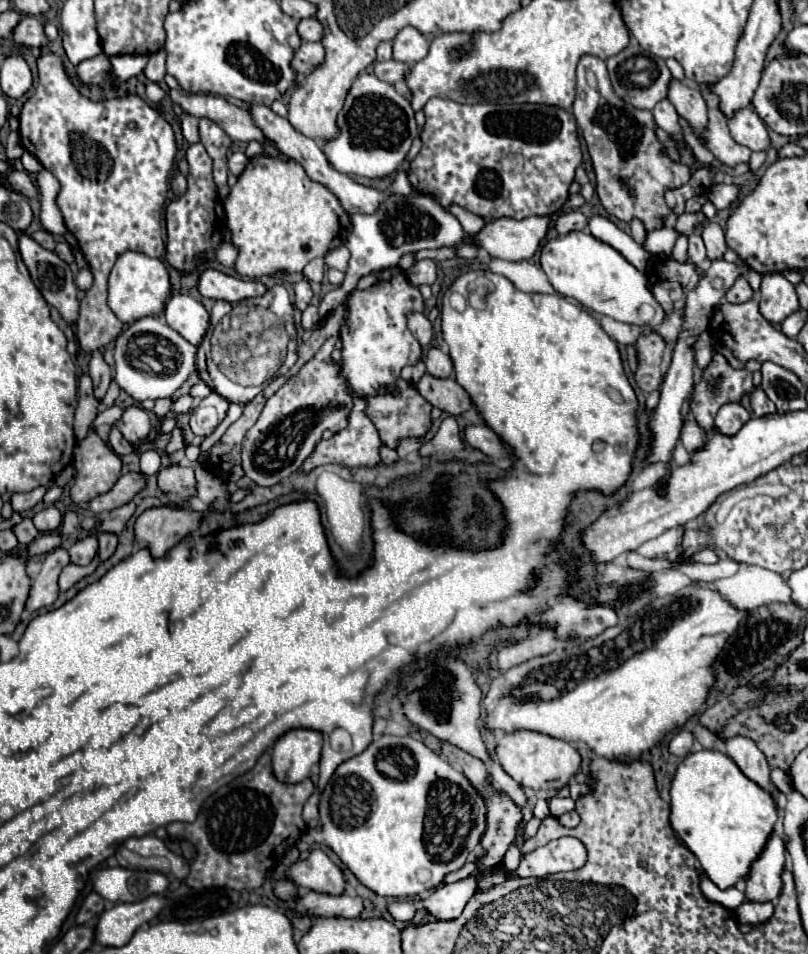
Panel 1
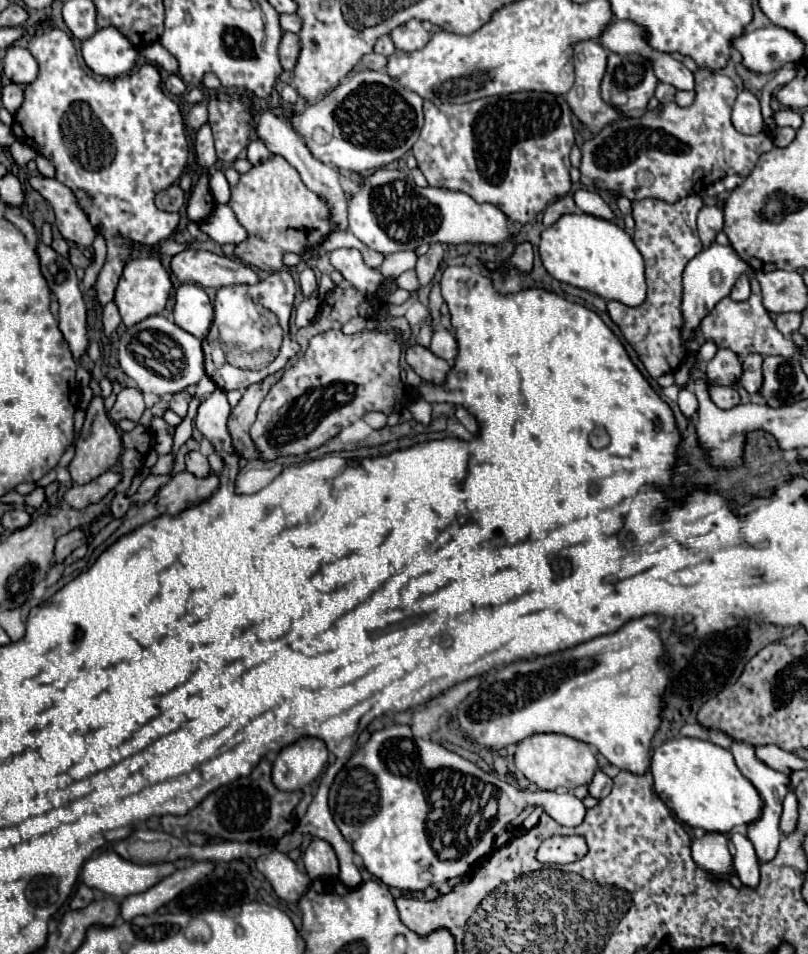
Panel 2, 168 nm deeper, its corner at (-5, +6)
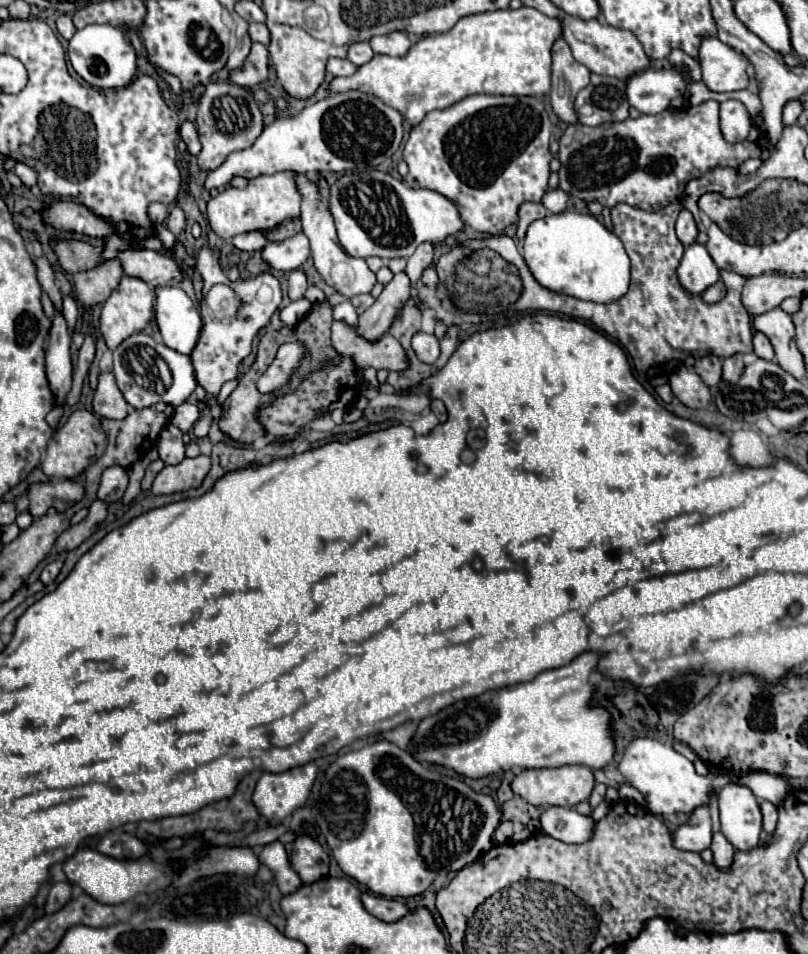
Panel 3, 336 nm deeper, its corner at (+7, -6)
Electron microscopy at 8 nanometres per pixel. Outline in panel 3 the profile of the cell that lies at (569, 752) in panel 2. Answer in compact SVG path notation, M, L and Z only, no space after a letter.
M569 764L569 766L559 766L559 768L529 768L523 770L521 774L517 774L511 782L511 790L515 794L519 794L521 798L525 798L529 804L533 806L565 806L565 808L573 808L577 802L583 802L589 798L591 790L593 790L593 772L591 768L583 766L583 764Z

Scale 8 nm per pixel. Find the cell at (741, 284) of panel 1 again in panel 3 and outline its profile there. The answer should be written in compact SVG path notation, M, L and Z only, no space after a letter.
M719 280L719 282L715 282L711 288L705 290L703 300L705 300L707 304L715 304L715 302L721 302L721 300L725 298L725 294L727 294L725 284L723 284L723 280Z

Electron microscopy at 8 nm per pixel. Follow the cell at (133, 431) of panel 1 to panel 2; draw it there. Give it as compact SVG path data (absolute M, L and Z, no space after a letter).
M127 386L127 388L123 388L123 390L117 394L115 404L113 404L113 408L109 410L109 418L111 418L113 422L119 422L121 418L129 418L129 420L137 422L143 412L145 412L143 394L141 394L137 388Z

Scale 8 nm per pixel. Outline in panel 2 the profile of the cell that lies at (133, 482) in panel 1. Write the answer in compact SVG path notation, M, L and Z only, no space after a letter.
M109 470L109 472L103 472L101 476L93 478L87 484L73 484L63 494L63 504L71 506L71 508L87 508L89 504L99 502L109 490L113 490L119 480L121 480L119 474Z

